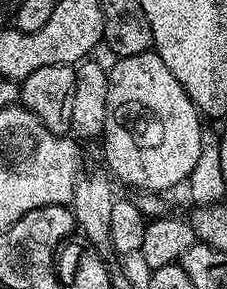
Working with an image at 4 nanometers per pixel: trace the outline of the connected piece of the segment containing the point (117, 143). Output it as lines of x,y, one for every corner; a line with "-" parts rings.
149,51
117,59
114,67
108,70
108,94
102,134
104,161
109,169
107,172
117,182
120,180
124,185
133,185
136,191
157,195
163,194
163,189
172,189
175,185
183,186
201,151
203,130
200,121
202,122
200,110
188,98
182,83
178,83
178,79
170,75
166,63
162,63
156,52

